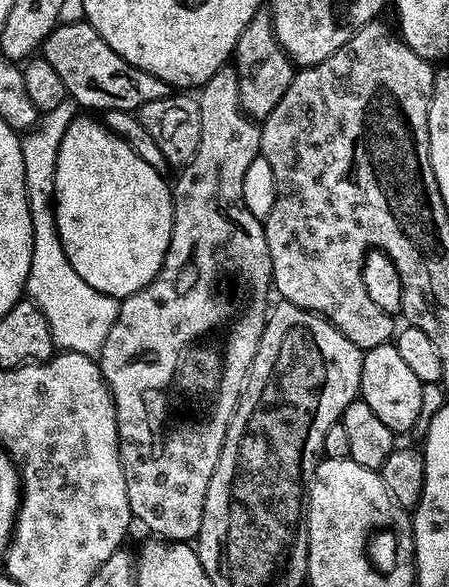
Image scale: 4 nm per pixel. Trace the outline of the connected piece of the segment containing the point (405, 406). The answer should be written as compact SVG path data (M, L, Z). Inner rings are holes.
M381 341L363 352L359 398L363 399L366 405L370 405L375 415L386 426L391 427L393 432L400 433L403 427L410 426L412 421L419 417L420 406L424 403L424 391L425 384L420 382L414 369L410 369L410 365L402 361L395 342Z

